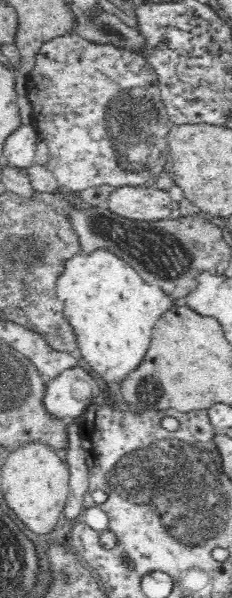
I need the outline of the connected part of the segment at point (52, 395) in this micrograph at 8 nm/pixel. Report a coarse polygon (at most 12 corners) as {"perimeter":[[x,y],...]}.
{"perimeter":[[79,363],[47,383],[44,404],[71,420],[99,393],[99,381]]}

